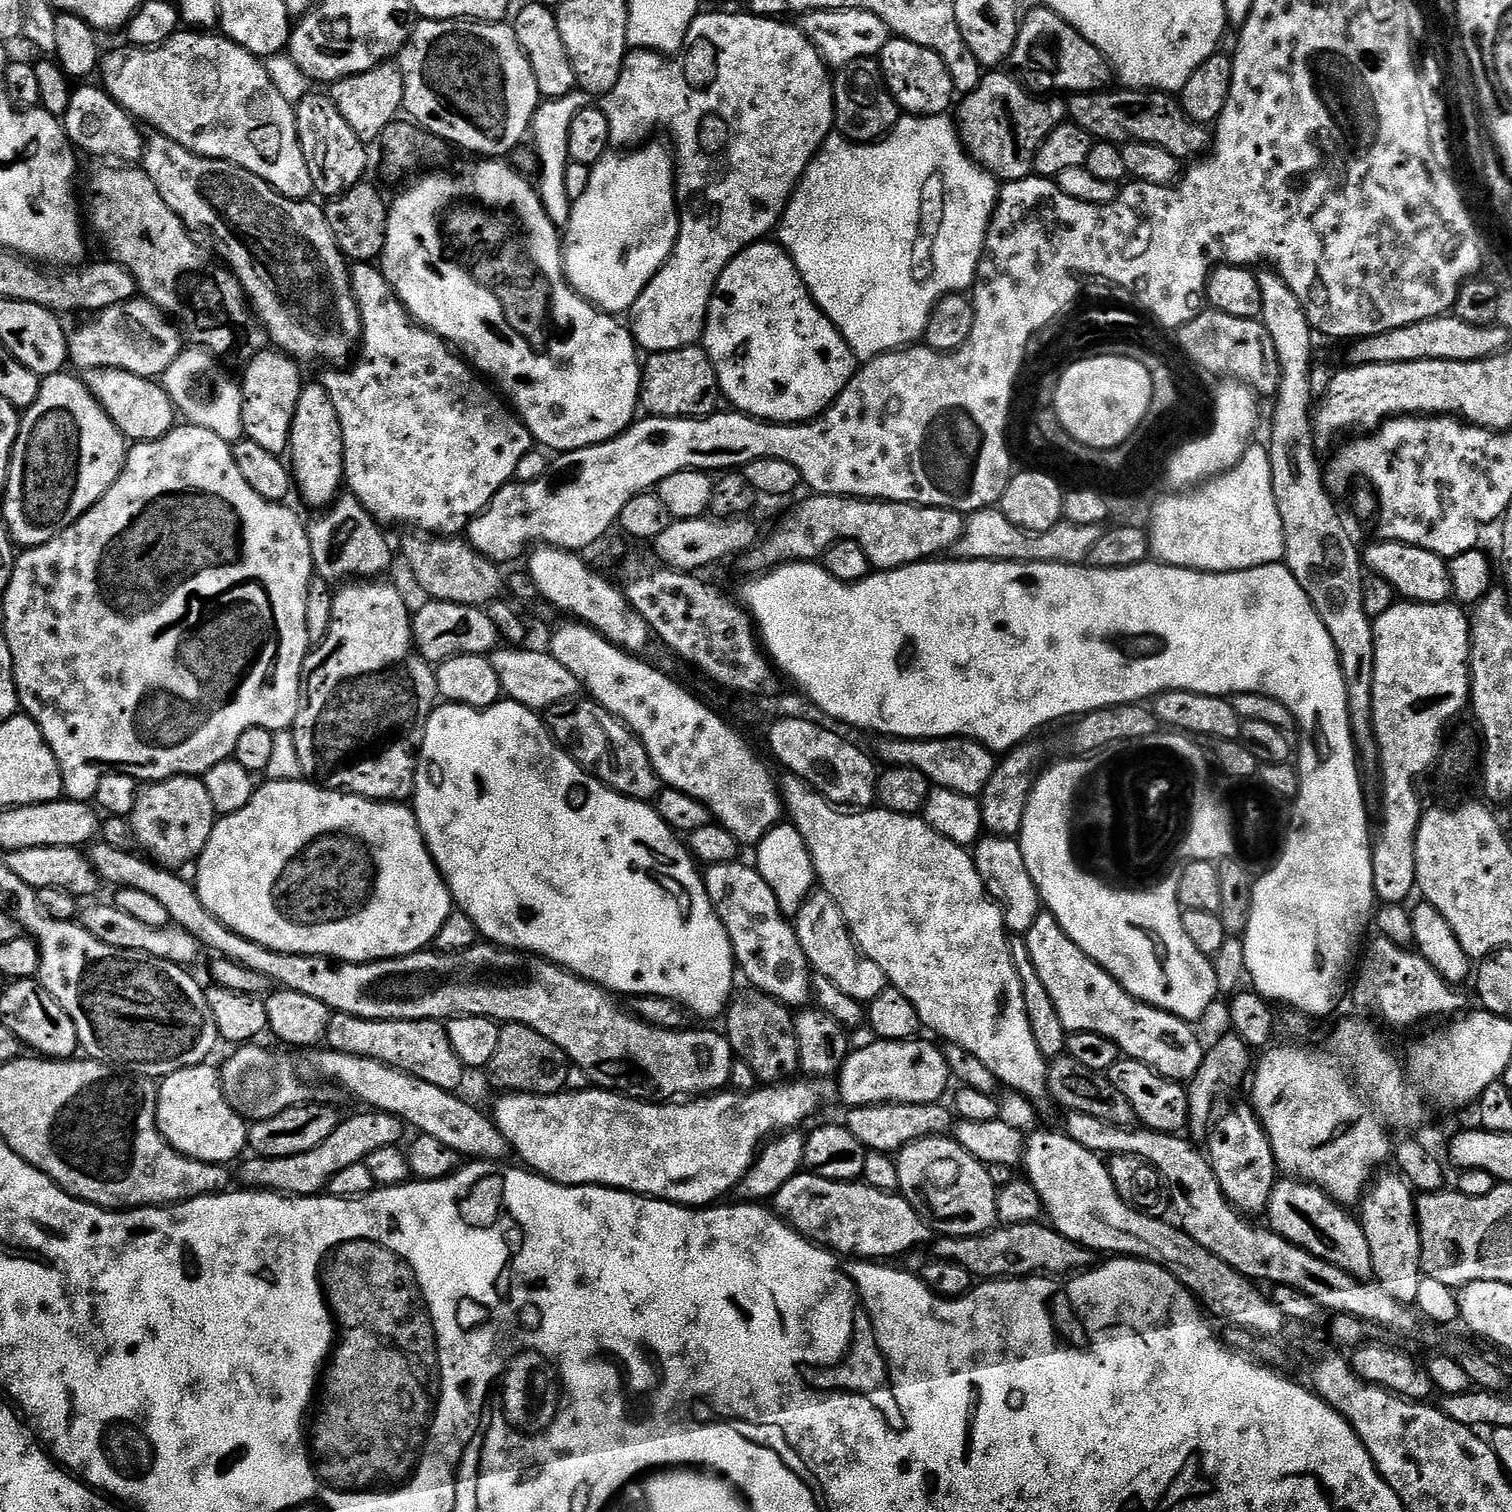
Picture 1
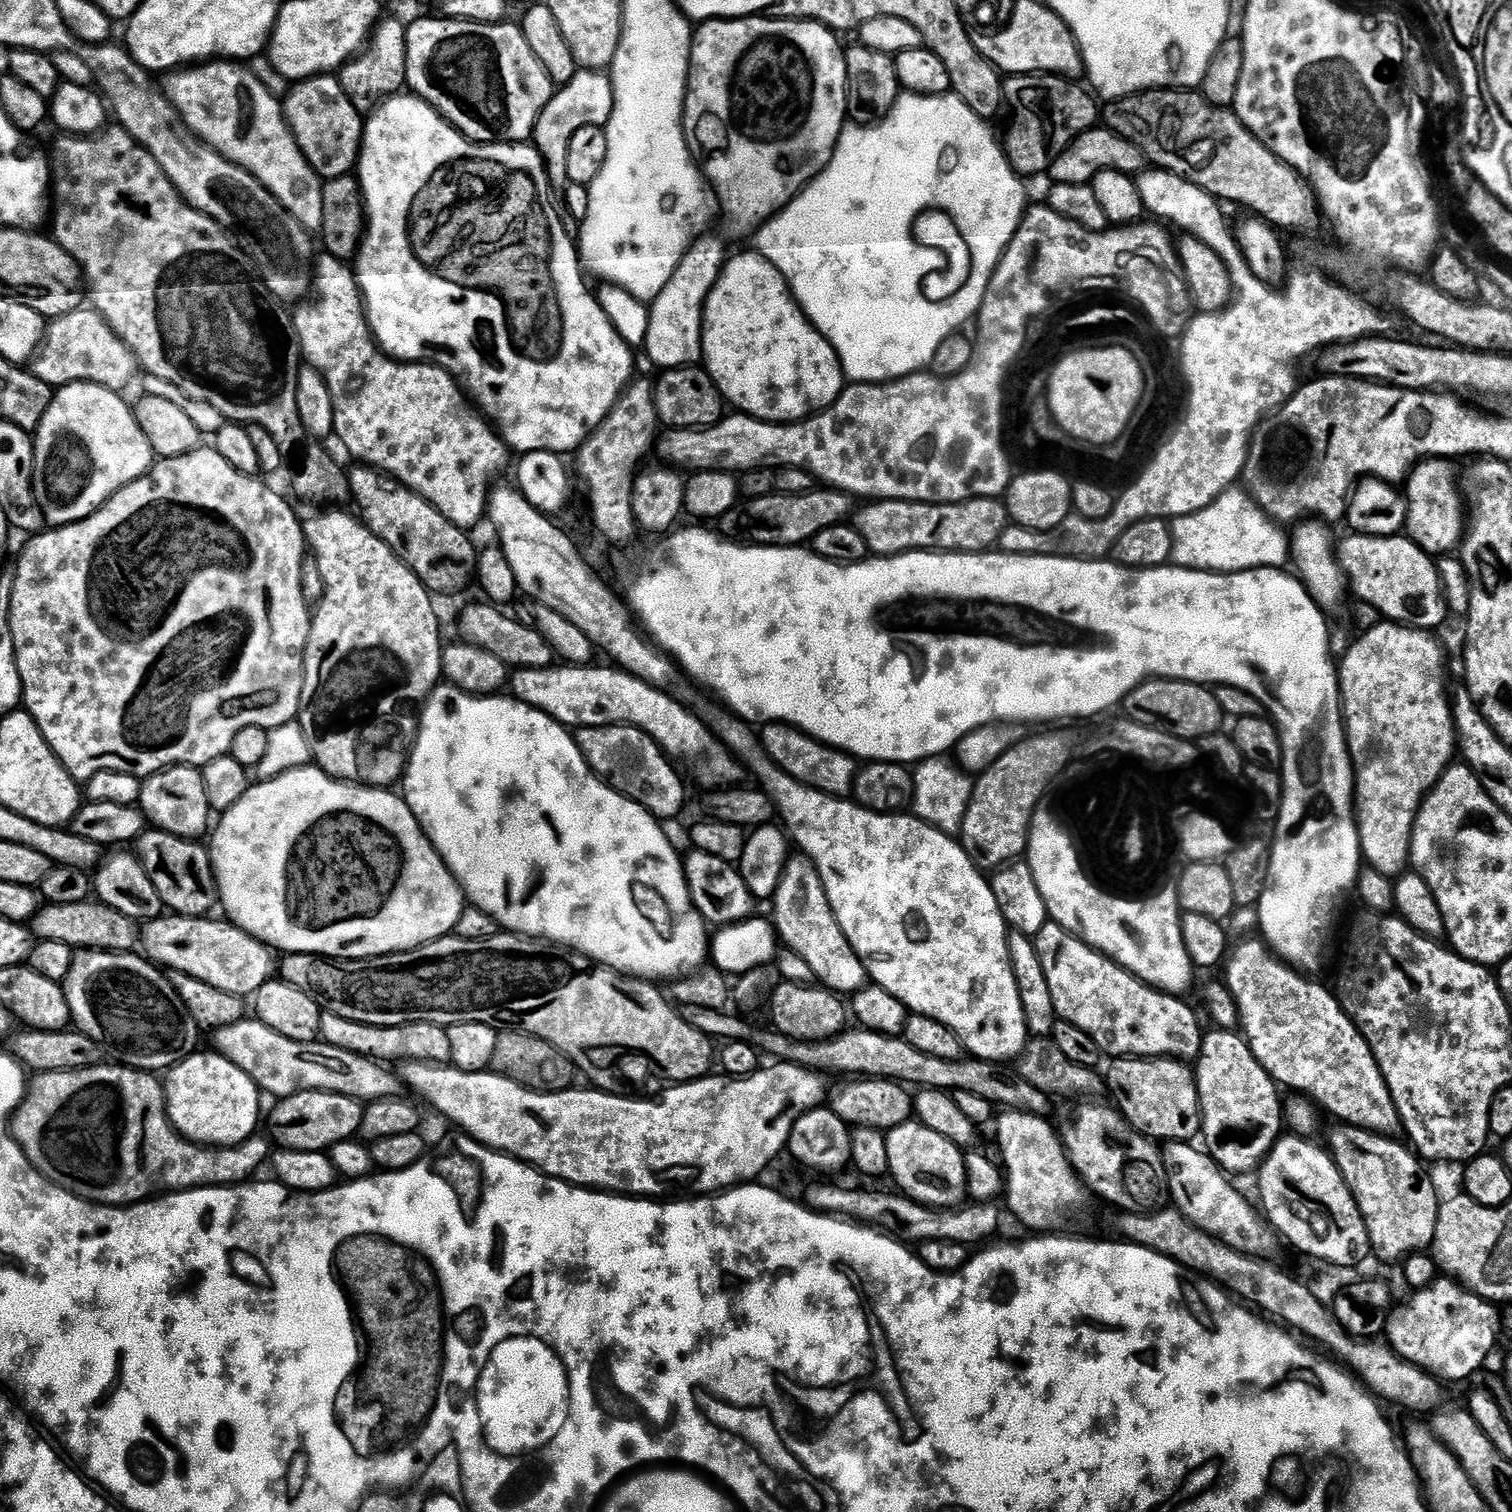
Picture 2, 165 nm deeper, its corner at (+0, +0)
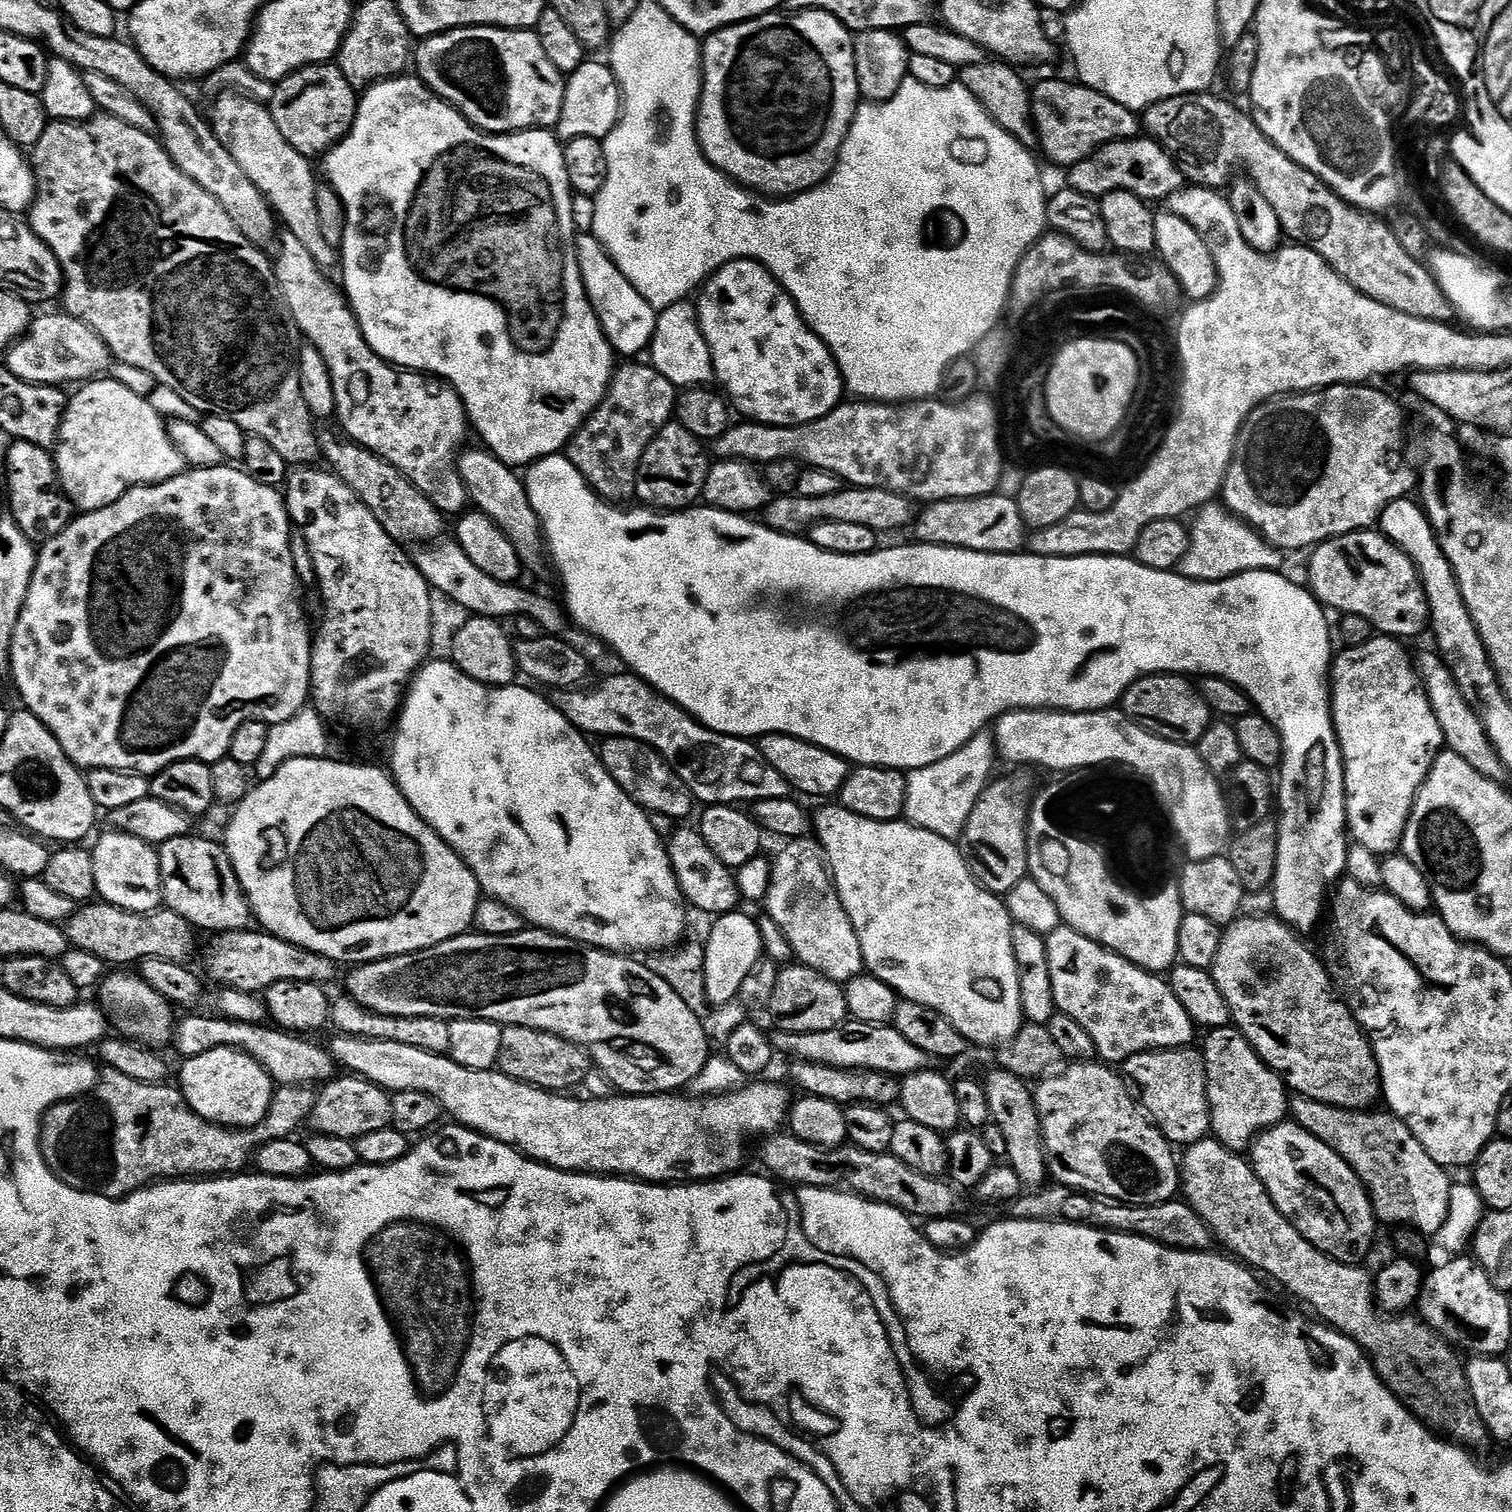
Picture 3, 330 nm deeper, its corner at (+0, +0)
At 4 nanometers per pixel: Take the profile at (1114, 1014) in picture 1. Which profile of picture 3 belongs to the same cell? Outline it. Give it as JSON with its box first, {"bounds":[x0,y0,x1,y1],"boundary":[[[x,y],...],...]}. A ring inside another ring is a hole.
{"bounds":[1046,926,1198,1066],"boundary":[[[1067,926],[1056,928],[1049,934],[1046,950],[1050,962],[1050,986],[1054,986],[1057,1009],[1070,1014],[1070,1018],[1074,1018],[1074,1022],[1081,1024],[1082,1030],[1094,1038],[1096,1054],[1101,1061],[1120,1066],[1134,1054],[1162,1048],[1186,1048],[1193,1043],[1192,1035],[1198,1032],[1197,1025],[1192,1023],[1190,1014],[1186,1014],[1186,1006],[1182,1006],[1176,991],[1163,975],[1130,963],[1117,952],[1102,947]]]}

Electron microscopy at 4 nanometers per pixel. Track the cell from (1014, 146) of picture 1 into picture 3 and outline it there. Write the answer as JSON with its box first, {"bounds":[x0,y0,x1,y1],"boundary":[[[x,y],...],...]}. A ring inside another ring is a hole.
{"bounds":[1031,80,1142,170],"boundary":[[[1044,80],[1031,89],[1033,119],[1040,135],[1040,148],[1064,170],[1082,158],[1090,158],[1100,148],[1119,140],[1135,140],[1141,135],[1142,120],[1131,108],[1106,98],[1098,90],[1068,80]]]}

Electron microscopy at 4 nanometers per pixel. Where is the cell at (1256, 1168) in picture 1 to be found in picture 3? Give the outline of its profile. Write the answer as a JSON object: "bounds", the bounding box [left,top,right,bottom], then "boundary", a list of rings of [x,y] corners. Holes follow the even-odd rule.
{"bounds":[1202,1028,1290,1154],"boundary":[[[1214,1028],[1205,1036],[1208,1037],[1202,1043],[1202,1051],[1212,1119],[1210,1132],[1221,1144],[1240,1154],[1261,1132],[1281,1123],[1289,1115],[1290,1096],[1281,1076],[1261,1060],[1239,1028]]]}

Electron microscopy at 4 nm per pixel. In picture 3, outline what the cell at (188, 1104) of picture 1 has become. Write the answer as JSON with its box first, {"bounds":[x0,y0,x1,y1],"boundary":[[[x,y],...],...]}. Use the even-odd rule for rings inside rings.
{"bounds":[178,1048,274,1128],"boundary":[[[236,1048],[206,1050],[206,1054],[187,1057],[180,1068],[178,1087],[186,1102],[199,1116],[225,1128],[249,1128],[270,1110],[274,1081],[253,1056]]]}

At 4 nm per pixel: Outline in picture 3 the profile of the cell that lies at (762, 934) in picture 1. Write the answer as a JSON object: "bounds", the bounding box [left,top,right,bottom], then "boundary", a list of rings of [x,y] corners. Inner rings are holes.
{"bounds":[666,826,738,914],"boundary":[[[680,826],[673,831],[666,840],[666,847],[676,881],[680,887],[680,893],[684,895],[685,901],[700,912],[723,914],[737,911],[738,889],[733,869],[727,868],[716,857],[714,850],[710,850],[710,846],[706,846],[706,842],[695,827],[684,827],[688,826]]]}

